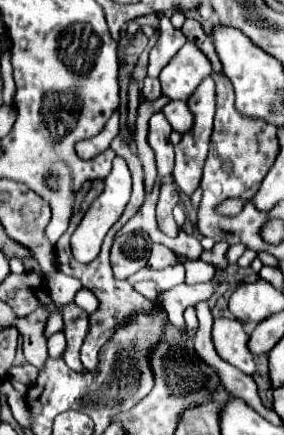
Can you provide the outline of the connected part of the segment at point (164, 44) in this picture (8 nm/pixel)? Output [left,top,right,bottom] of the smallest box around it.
[147,17,185,78]

